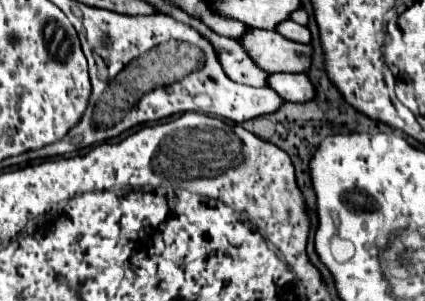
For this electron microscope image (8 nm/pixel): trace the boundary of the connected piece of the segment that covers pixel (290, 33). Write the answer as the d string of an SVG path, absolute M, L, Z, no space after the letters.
M287 20L287 22L281 22L281 24L277 24L275 32L279 32L281 36L285 36L287 40L301 42L301 44L309 44L309 40L311 40L311 34L309 34L309 30L307 30L305 26L299 26L299 24L295 24L293 20Z

